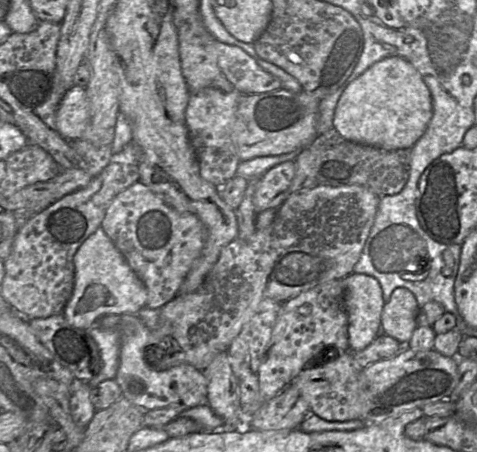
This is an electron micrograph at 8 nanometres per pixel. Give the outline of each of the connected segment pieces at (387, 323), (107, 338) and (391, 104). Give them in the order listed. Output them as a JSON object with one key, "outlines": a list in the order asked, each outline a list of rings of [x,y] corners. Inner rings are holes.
{"outlines":[[[[396,288],[381,316],[381,333],[407,345],[417,325],[419,306],[411,291]]],[[[94,325],[89,330],[89,334],[97,344],[101,357],[100,371],[87,382],[92,389],[105,380],[115,378],[119,367],[121,338],[114,330],[102,329]]],[[[384,58],[350,83],[336,106],[333,127],[345,139],[385,150],[411,148],[433,115],[432,96],[421,74],[405,58]]]]}

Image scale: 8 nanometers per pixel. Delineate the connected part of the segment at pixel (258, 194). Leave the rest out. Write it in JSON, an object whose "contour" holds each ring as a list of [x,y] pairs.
{"contour":[[[295,160],[280,163],[265,172],[256,184],[253,195],[255,213],[267,209],[277,209],[292,194],[291,183],[295,175]]]}

